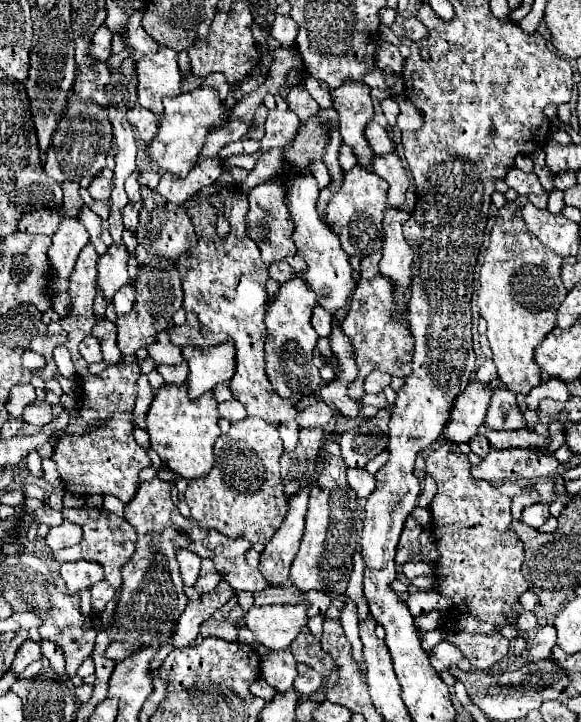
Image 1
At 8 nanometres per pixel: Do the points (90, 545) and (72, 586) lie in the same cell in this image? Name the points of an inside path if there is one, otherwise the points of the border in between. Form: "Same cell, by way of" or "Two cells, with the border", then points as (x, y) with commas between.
Two cells, with the border (61, 565), (63, 565), (64, 563), (79, 560), (98, 562), (104, 568), (104, 579)

